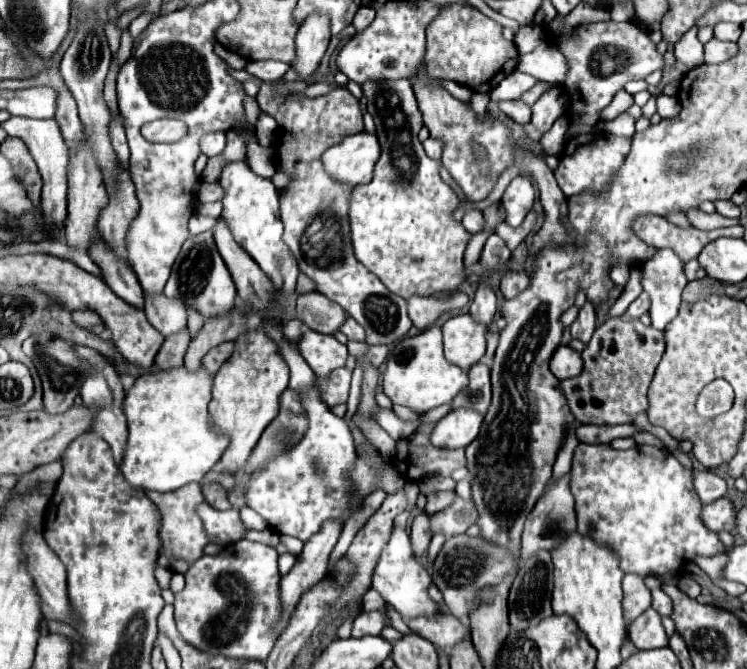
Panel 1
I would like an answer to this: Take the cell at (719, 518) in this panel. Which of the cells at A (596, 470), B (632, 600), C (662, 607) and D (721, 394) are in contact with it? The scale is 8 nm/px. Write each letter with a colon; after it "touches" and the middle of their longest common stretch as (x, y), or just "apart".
A: touches (703, 523)
B: apart
C: apart
D: apart

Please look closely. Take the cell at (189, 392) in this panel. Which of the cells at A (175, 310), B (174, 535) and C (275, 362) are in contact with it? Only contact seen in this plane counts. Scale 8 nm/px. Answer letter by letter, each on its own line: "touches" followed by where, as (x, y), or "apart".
A: apart
B: touches (173, 489)
C: touches (211, 426)

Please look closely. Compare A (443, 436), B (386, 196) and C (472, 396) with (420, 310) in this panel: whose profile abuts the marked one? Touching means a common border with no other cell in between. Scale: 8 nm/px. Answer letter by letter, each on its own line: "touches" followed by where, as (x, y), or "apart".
A: apart
B: touches (431, 294)
C: apart

